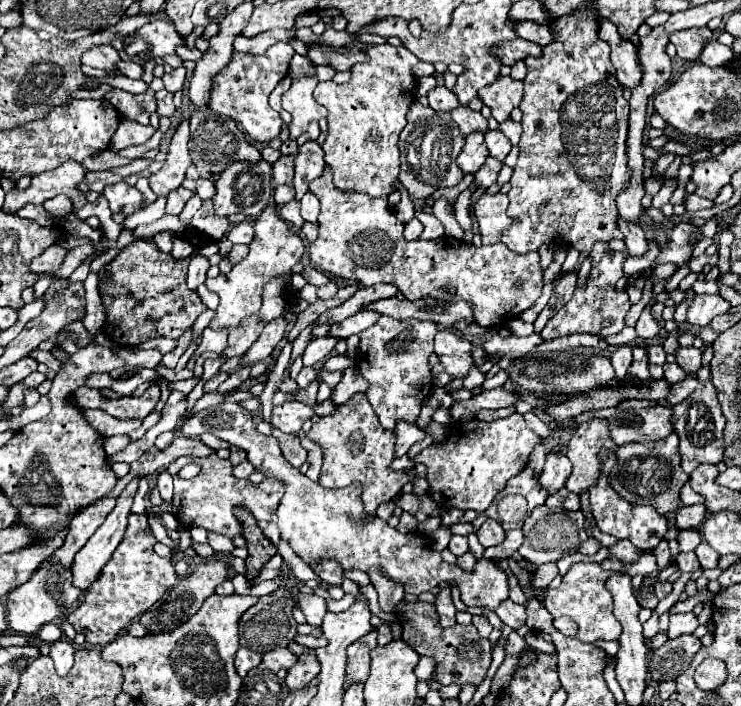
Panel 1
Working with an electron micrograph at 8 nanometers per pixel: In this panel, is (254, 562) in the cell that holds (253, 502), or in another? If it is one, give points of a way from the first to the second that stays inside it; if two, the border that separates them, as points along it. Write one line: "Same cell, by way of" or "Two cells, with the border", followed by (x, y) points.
Two cells, with the border (243, 536), (243, 524), (235, 515), (237, 509), (247, 510), (256, 519), (257, 525), (265, 534), (265, 537), (273, 545), (277, 546)

